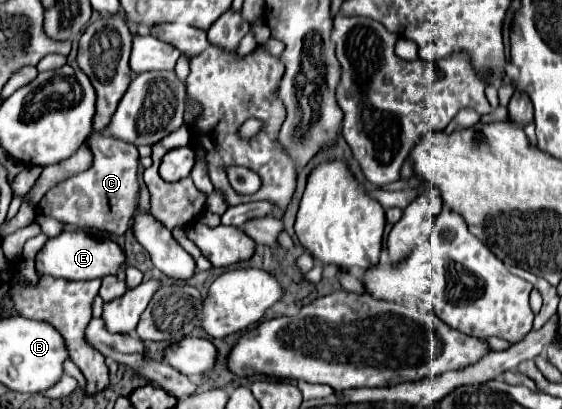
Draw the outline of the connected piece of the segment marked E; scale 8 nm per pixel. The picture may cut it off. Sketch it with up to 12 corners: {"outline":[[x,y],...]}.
{"outline":[[83,231],[49,239],[39,275],[67,281],[117,275],[123,249]]}

